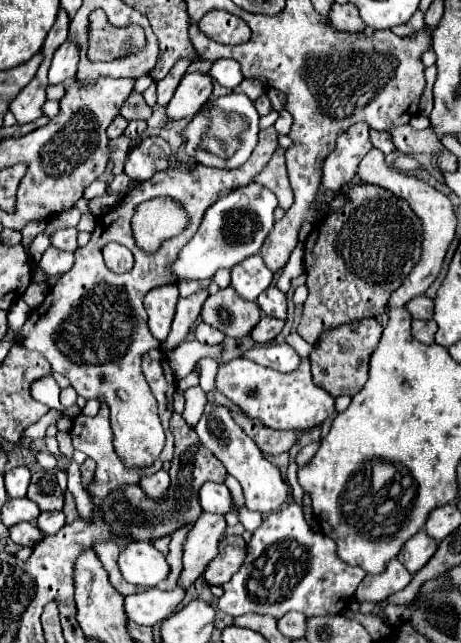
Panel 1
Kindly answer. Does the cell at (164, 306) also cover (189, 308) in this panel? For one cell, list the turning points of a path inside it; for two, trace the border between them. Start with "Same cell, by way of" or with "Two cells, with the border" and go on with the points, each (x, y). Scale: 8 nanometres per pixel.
Two cells, with the border (162, 345), (166, 341), (166, 338), (169, 336), (172, 327), (172, 322), (176, 313), (176, 306), (180, 298)

